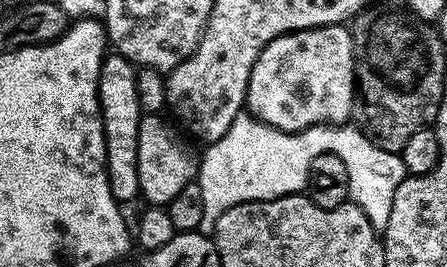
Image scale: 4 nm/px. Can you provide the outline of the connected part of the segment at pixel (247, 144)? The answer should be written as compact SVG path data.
M248 114L234 118L222 138L207 145L204 160L198 164L198 183L204 195L204 219L215 222L229 204L247 200L273 200L279 196L300 194L308 187L308 171L314 158L332 152L346 164L349 174L349 197L366 214L370 226L382 230L390 222L394 190L406 175L399 155L375 148L359 127L322 124L305 132L283 132L271 128Z

